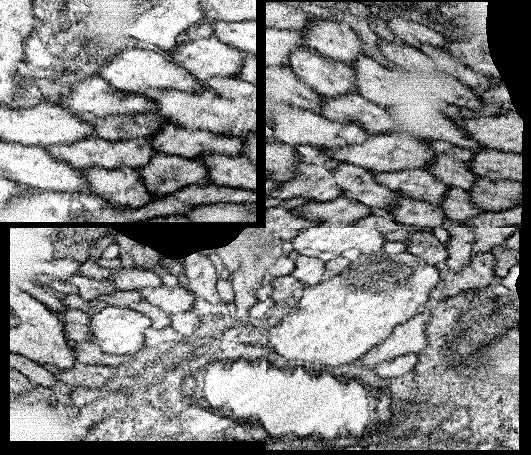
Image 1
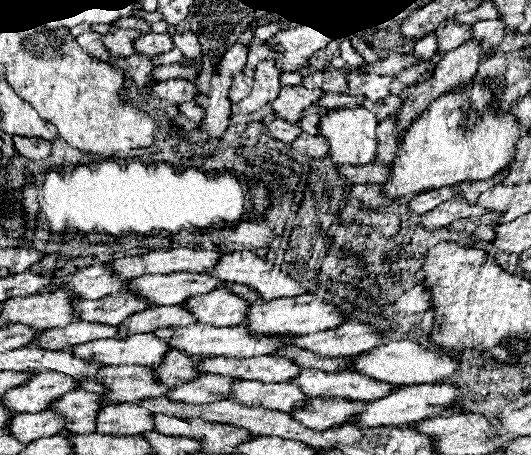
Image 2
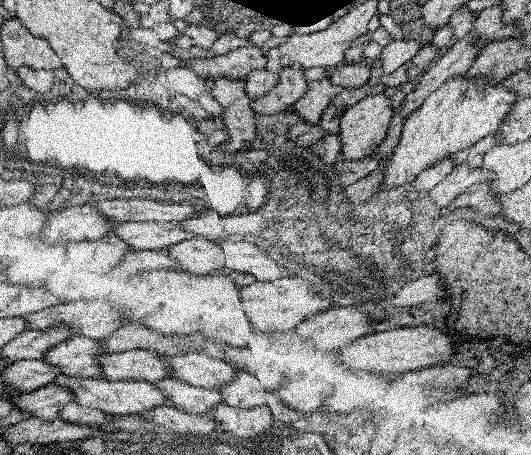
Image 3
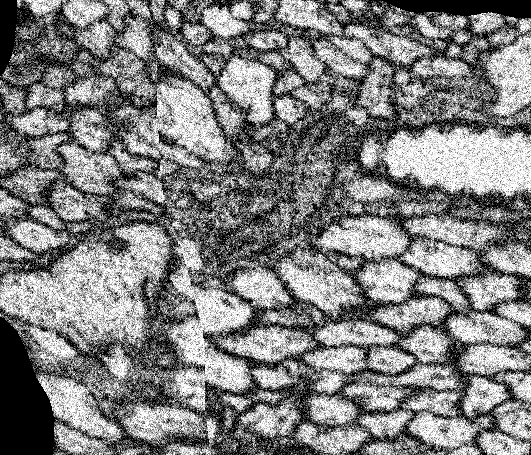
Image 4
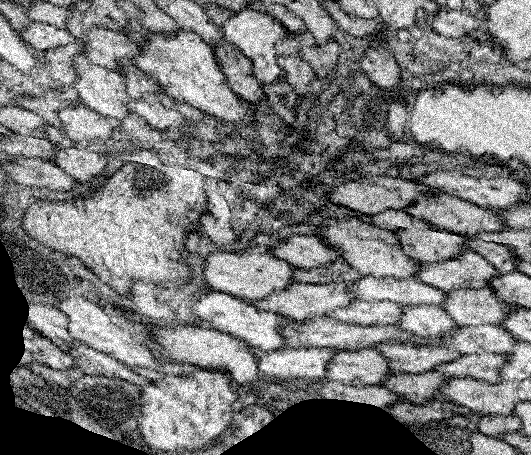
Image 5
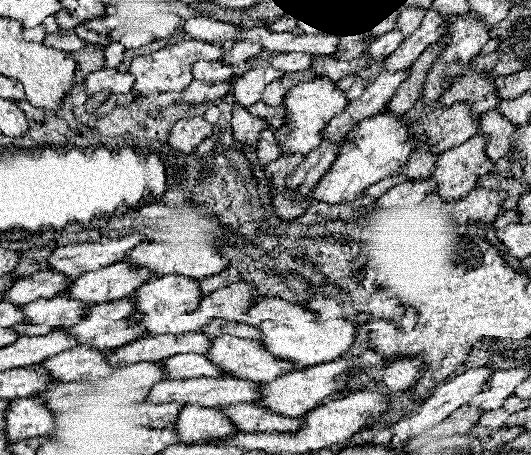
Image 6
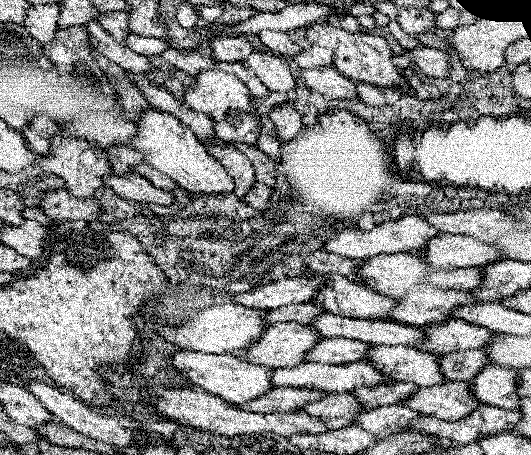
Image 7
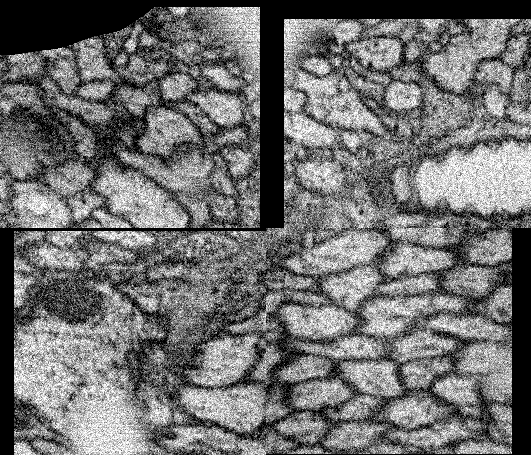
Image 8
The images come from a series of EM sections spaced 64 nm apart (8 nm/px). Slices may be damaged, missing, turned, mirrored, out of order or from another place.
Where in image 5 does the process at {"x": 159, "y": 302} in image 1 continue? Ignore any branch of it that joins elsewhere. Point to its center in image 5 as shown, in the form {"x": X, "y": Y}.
{"x": 308, "y": 7}

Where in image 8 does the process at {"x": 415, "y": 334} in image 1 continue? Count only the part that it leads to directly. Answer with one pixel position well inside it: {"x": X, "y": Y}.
{"x": 492, "y": 71}

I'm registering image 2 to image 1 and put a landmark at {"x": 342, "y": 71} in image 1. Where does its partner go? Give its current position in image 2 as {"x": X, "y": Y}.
{"x": 107, "y": 304}

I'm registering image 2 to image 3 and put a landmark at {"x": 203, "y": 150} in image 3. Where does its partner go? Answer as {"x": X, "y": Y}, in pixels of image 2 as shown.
{"x": 168, "y": 158}

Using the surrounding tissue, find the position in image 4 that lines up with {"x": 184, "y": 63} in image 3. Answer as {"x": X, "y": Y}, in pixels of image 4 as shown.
{"x": 418, "y": 48}

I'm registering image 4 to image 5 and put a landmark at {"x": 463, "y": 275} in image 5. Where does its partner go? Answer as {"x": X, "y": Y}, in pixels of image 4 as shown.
{"x": 432, "y": 317}

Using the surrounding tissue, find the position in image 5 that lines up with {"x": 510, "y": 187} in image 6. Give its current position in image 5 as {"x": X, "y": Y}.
{"x": 62, "y": 109}

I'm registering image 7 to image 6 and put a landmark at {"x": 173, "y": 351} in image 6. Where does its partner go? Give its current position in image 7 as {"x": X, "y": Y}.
{"x": 338, "y": 334}

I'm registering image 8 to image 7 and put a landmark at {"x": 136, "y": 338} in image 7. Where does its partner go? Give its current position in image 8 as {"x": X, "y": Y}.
{"x": 118, "y": 377}

